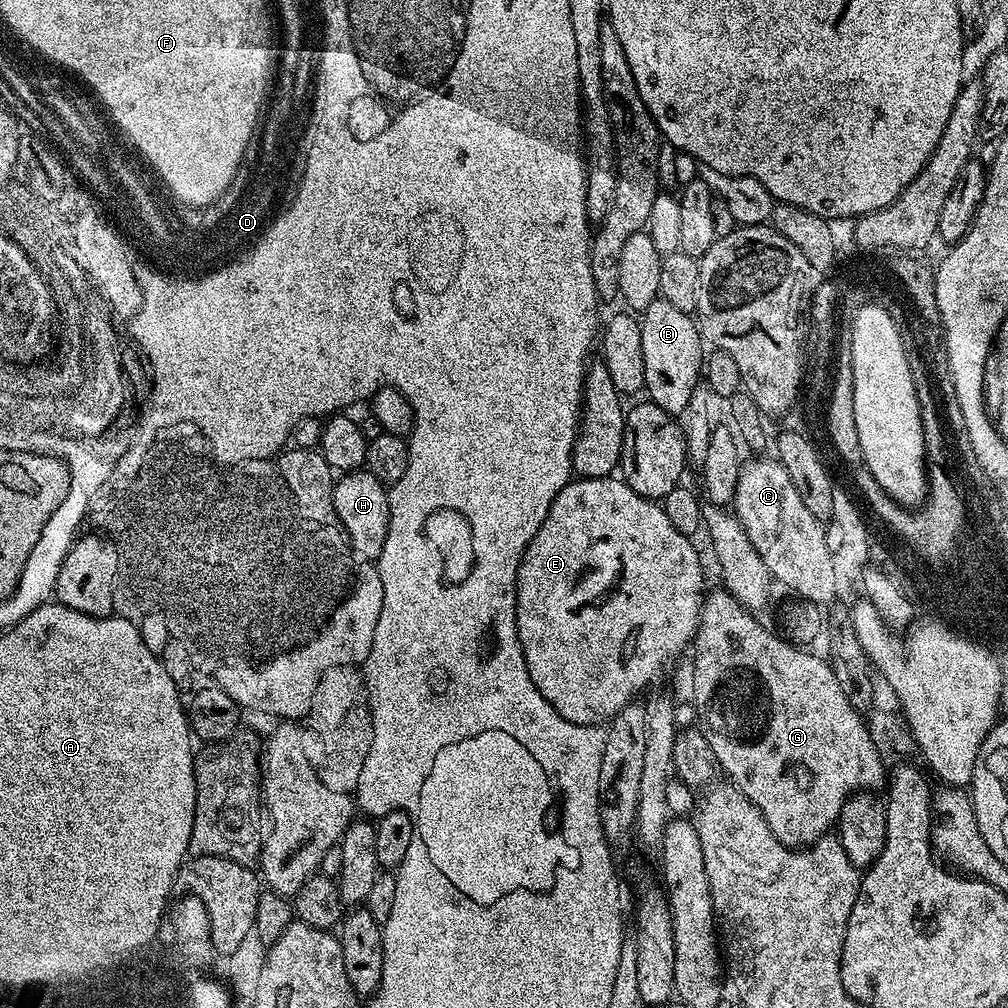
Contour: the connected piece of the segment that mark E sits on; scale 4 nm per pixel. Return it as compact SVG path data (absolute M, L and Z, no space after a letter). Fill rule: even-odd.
M615 475L589 480L576 478L557 494L540 529L526 545L524 557L518 566L516 612L518 638L522 646L522 654L526 658L526 670L530 670L530 678L542 694L542 698L546 698L546 702L550 702L550 706L554 706L554 710L558 710L562 718L575 724L604 726L645 691L642 681L634 680L638 678L630 678L633 675L632 665L630 664L629 668L623 668L623 663L620 661L625 644L633 645L631 654L635 658L653 666L659 666L671 660L671 657L684 646L684 641L688 640L688 636L692 635L692 630L696 626L696 612L699 608L700 574L697 565L702 561L702 556L700 552L693 554L694 547L696 544L690 537L679 532L670 523L670 518L666 518L663 507L657 501L648 500L645 496L639 496L634 490L630 490L630 486L623 478L617 478Z

